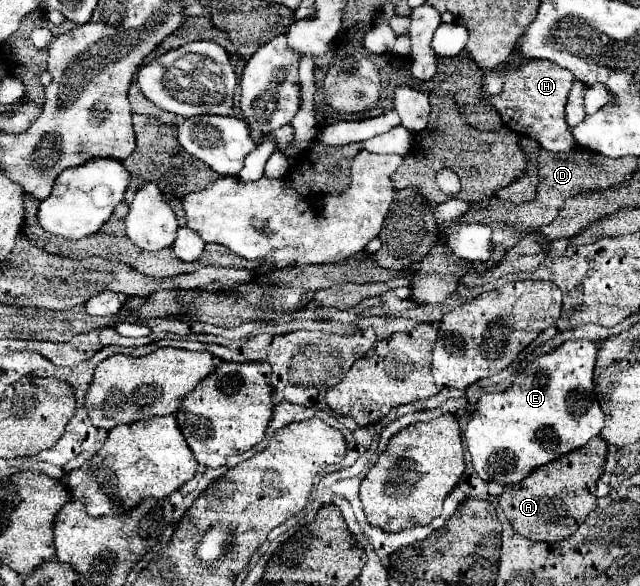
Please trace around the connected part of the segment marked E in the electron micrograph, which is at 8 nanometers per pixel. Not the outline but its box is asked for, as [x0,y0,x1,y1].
[464,340,604,486]

